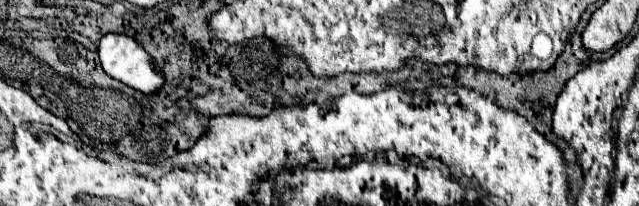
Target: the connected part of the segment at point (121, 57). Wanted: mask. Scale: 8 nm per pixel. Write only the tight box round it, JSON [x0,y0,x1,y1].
[98,33,162,93]

